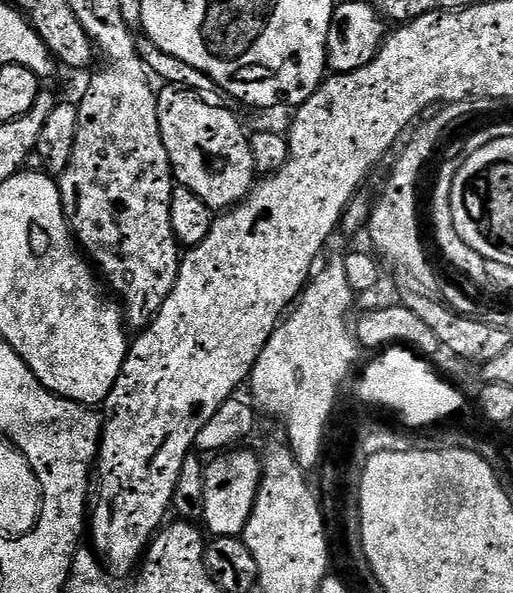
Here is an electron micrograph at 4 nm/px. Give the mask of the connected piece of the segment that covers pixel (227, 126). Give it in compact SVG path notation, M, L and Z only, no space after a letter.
M165 85L163 89L158 94L158 124L170 156L173 179L190 188L214 212L239 206L252 193L258 178L249 135L244 135L239 120L230 111L211 106L211 101L175 86Z

